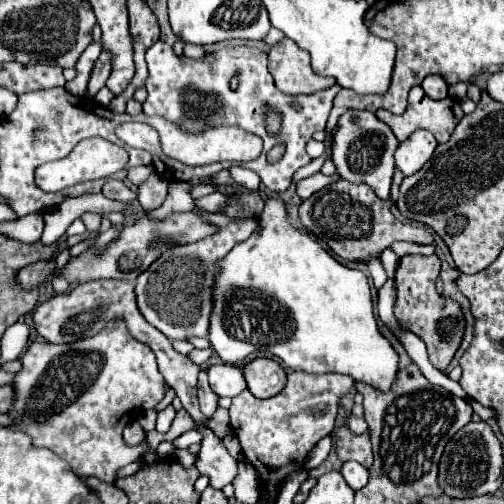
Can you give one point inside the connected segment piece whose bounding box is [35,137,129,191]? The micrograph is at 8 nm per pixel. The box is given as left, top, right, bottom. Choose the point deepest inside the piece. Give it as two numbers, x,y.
94,158

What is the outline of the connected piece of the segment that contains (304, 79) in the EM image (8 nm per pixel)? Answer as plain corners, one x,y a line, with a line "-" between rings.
283,39
269,51
269,71
275,79
275,87
285,95
315,93
333,87
333,77
315,75
311,69
311,57
305,49
299,49
295,41

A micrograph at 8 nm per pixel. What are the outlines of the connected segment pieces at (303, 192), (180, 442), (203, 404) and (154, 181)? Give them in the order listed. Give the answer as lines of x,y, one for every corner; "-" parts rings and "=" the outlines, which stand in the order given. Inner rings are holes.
319,171
319,173
315,173
315,175
311,175
311,177
297,183
297,195
299,197
311,197
313,193
321,191
321,189
335,183
335,181
339,181
339,179
341,179
339,175
323,175
=
185,431
181,437
177,437
173,441
175,449
187,449
191,443
199,443
201,441
201,435
197,431
=
201,371
199,373
199,385
197,385
197,389
199,389
199,407
201,407
201,413
205,415
205,417
213,417
213,413
215,413
215,409
217,409
217,395
211,391
211,387
209,387
209,381
207,381
207,371
=
153,173
143,185
139,185
139,203
145,211
161,207
165,197
167,197
167,179
159,177
159,173

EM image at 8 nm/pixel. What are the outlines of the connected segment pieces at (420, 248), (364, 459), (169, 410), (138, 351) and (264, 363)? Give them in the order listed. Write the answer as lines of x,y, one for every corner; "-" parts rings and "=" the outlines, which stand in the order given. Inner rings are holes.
395,243
391,245
391,249
403,257
403,255
420,254
420,255
432,255
435,252
435,245
419,245
419,243
=
347,427
337,429
337,455
341,461
359,461
365,467
371,467
373,453
369,443
369,433
353,435
=
167,405
167,407
159,413
159,417
157,417
157,431
165,433
173,419
175,419
175,407
173,407
173,405
=
123,323
107,325
95,337
87,337
75,343
53,345
53,343
31,343
21,357
23,369
15,373
13,379
13,405
9,409
9,417
13,425
7,429
27,433
35,447
51,449
55,455
65,459
75,475
81,479
97,477
105,483
115,483
117,471
131,461
137,461
139,455
145,453
145,443
139,447
129,447
123,441
123,429
129,421
135,421
137,415
145,409
155,407
163,399
165,379
157,369
155,353
149,345
135,341
=
257,357
249,361
243,367
243,373
245,373
247,389
259,399
277,395
285,387
285,381
287,381
285,369
269,357

